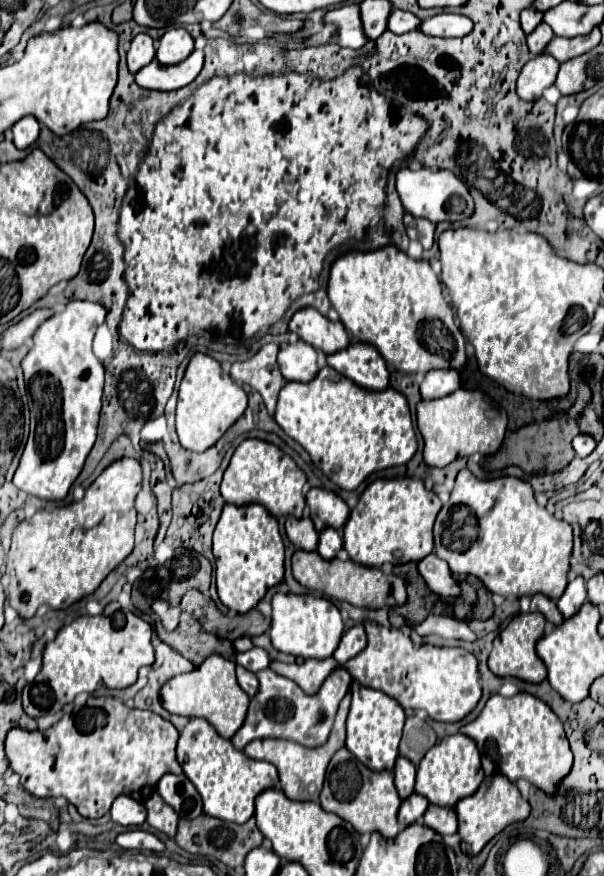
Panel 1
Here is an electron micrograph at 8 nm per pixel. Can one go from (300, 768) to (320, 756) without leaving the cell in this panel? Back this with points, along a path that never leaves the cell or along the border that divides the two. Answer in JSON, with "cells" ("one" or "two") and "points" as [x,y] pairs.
{"cells":"one","points":[[300,764]]}

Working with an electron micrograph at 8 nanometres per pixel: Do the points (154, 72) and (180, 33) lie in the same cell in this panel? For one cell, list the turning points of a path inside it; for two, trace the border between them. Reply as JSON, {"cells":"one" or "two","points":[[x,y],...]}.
{"cells":"two","points":[[156,58],[163,65],[178,65],[181,64],[181,61],[187,59],[194,50]]}

